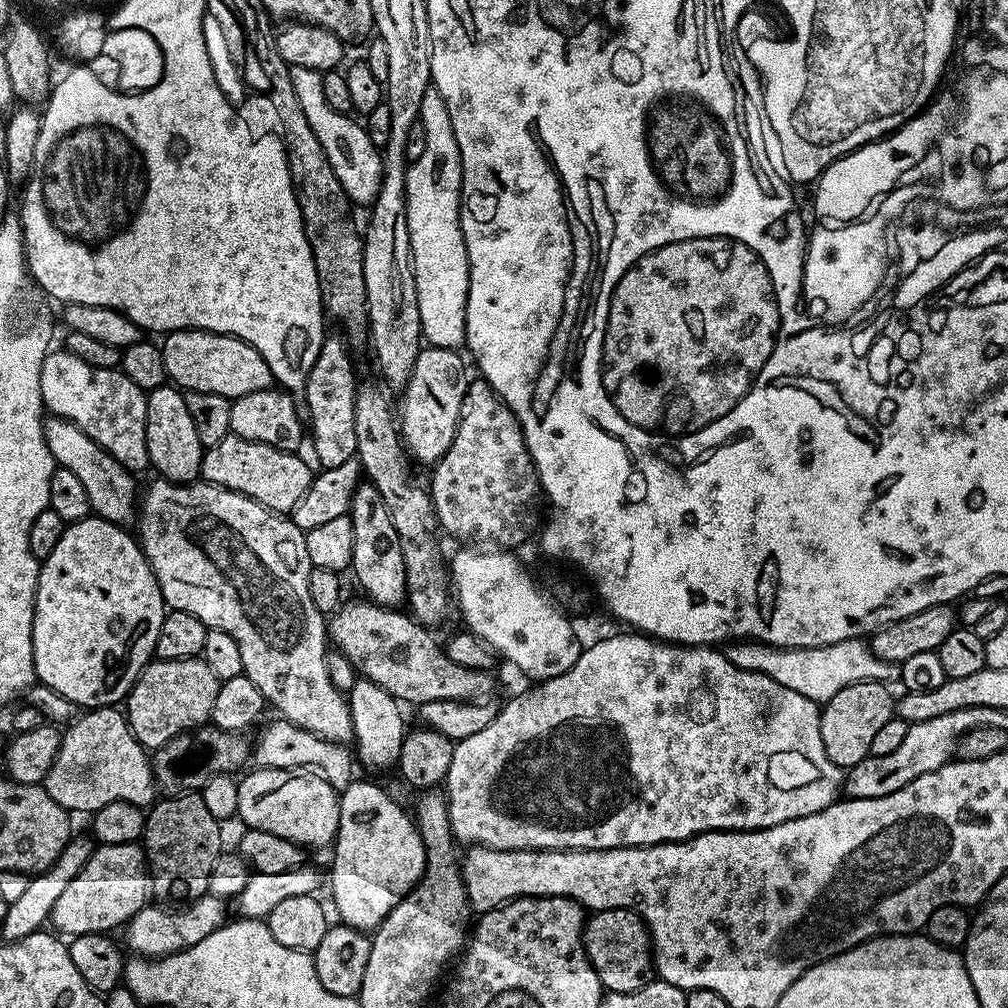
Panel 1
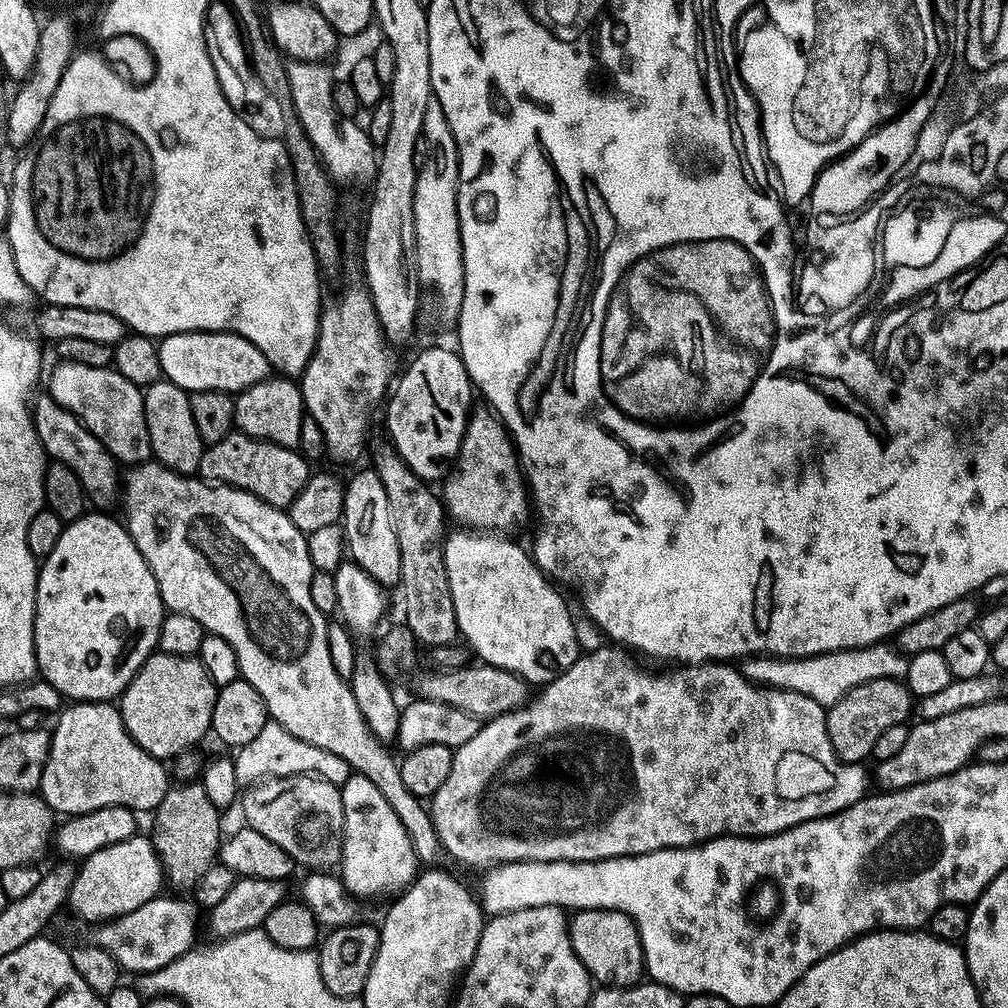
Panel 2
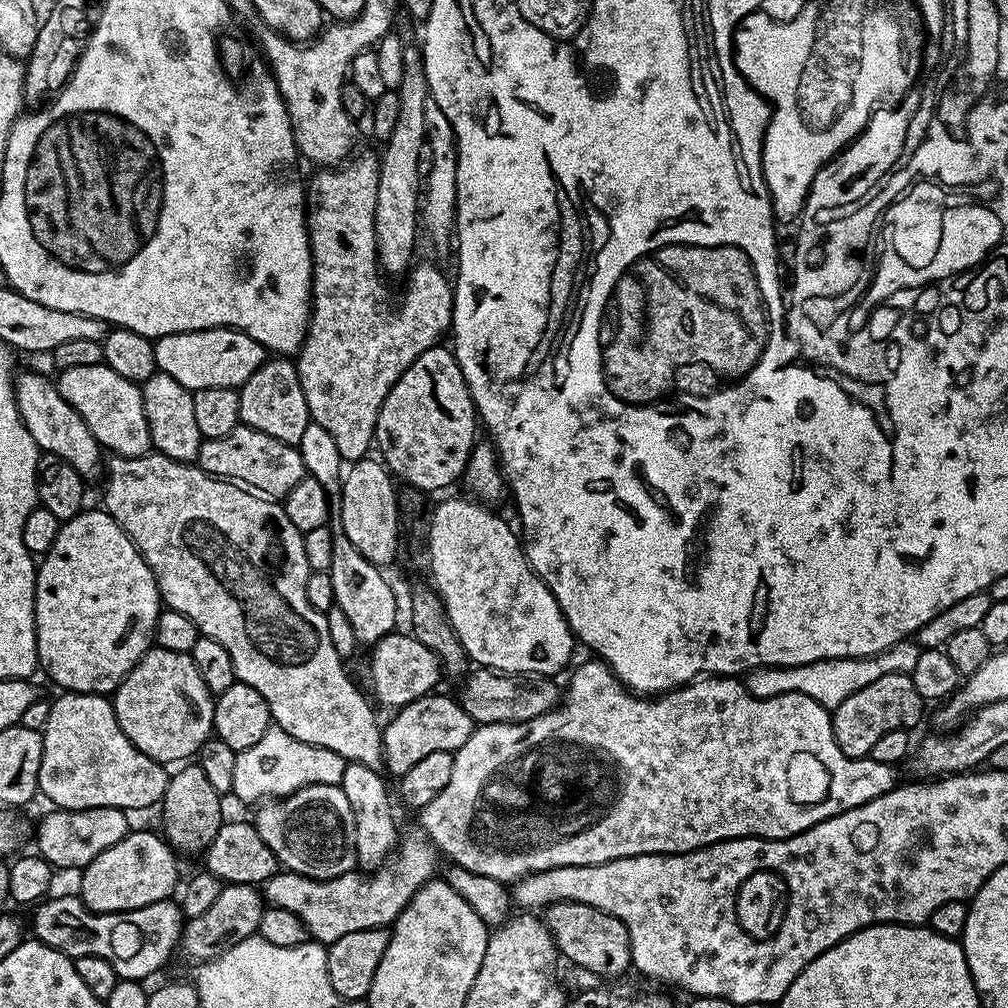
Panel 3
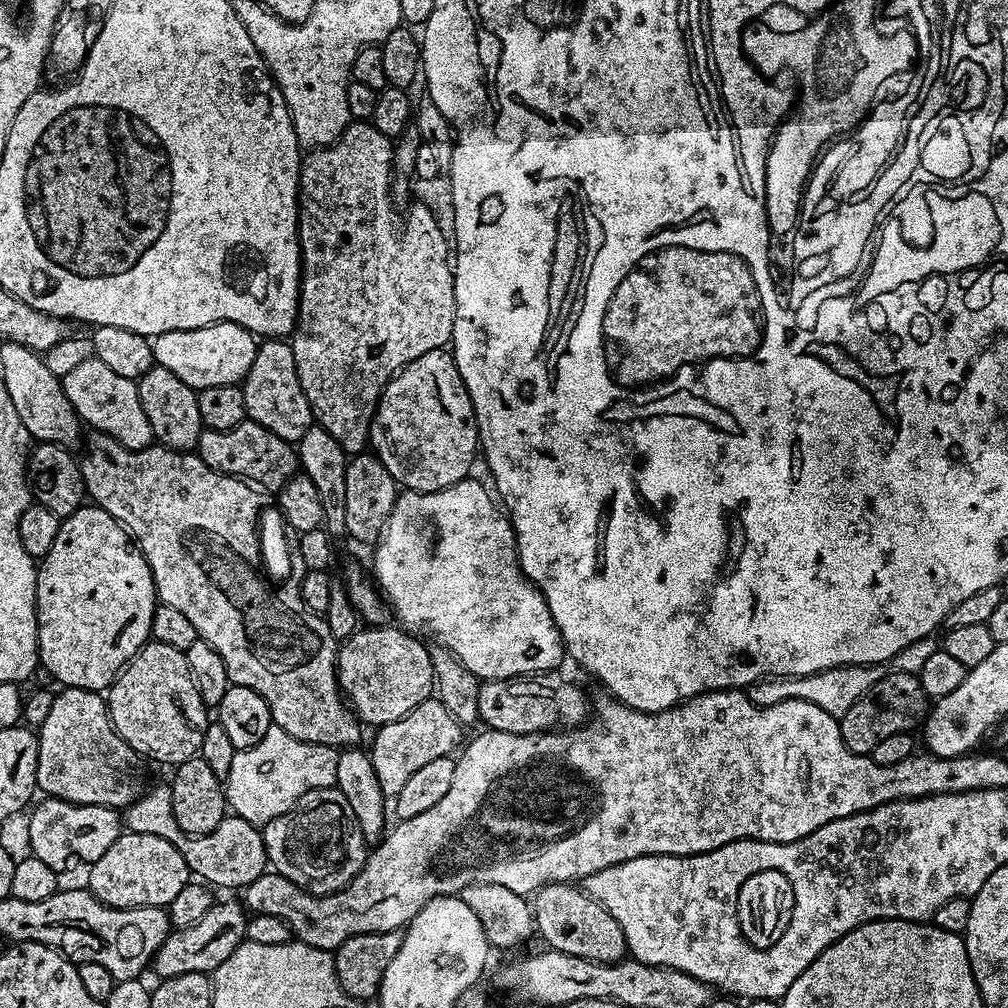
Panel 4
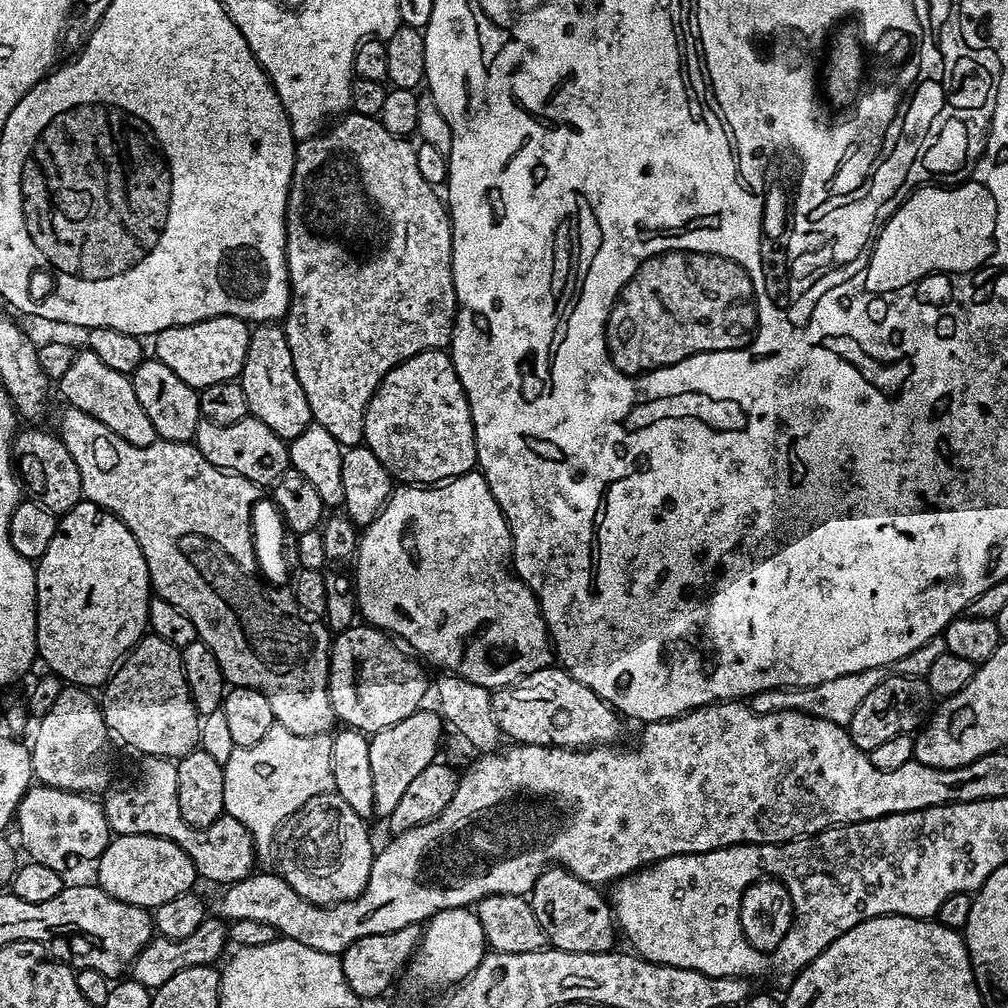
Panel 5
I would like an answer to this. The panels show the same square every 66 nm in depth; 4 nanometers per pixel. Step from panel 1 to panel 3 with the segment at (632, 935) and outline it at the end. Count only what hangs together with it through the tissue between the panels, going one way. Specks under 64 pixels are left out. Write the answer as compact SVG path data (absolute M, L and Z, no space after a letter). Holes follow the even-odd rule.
M563 900L557 904L548 905L546 923L556 943L557 953L563 959L565 956L570 962L569 965L582 970L590 970L590 974L599 976L604 982L608 982L632 968L630 934L618 918L614 918L594 906L586 906L582 902Z

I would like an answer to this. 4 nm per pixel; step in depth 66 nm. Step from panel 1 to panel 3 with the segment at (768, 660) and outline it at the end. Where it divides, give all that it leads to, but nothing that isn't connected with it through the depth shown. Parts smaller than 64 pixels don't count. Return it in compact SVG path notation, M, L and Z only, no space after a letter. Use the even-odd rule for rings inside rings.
M915 639L899 640L893 648L880 652L876 656L862 658L842 658L841 660L823 660L810 662L806 666L790 666L789 668L751 668L743 673L742 682L754 698L774 698L778 694L806 694L806 698L814 698L829 710L842 706L854 690L862 690L862 686L870 686L870 682L878 682L878 678L886 678L886 674L909 675L918 662L921 647Z

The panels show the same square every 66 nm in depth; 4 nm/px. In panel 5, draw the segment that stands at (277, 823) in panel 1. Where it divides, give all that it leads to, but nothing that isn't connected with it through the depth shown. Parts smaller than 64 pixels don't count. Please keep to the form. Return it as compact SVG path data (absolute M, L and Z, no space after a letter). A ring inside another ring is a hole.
M335 790L310 798L310 802L290 814L290 818L286 818L286 822L276 832L274 857L280 863L279 871L284 881L298 894L302 894L302 898L315 904L337 904L362 894L370 878L374 855L372 840L364 824L367 824L365 817L354 814L354 809L347 802L342 802Z

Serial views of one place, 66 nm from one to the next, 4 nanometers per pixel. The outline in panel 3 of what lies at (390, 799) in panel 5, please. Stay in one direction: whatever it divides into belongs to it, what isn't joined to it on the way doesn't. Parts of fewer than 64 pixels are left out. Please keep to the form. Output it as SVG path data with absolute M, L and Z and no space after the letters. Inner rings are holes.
M429 694L410 702L405 708L399 709L389 724L382 728L384 737L383 767L389 768L396 778L404 776L410 766L415 766L421 758L439 752L456 753L459 748L466 746L470 734L474 731L474 721L470 714L460 704L459 699L448 696Z

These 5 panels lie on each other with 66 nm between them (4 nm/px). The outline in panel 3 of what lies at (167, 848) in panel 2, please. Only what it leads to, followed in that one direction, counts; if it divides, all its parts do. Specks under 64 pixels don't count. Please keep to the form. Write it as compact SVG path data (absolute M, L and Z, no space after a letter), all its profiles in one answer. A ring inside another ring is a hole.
M188 762L177 767L175 771L168 777L162 801L162 809L164 808L162 835L177 853L200 854L210 846L214 834L218 834L220 825L225 823L224 808L220 805L222 796L214 790L214 786L210 786L210 781L206 779L206 770L202 770L199 763Z

